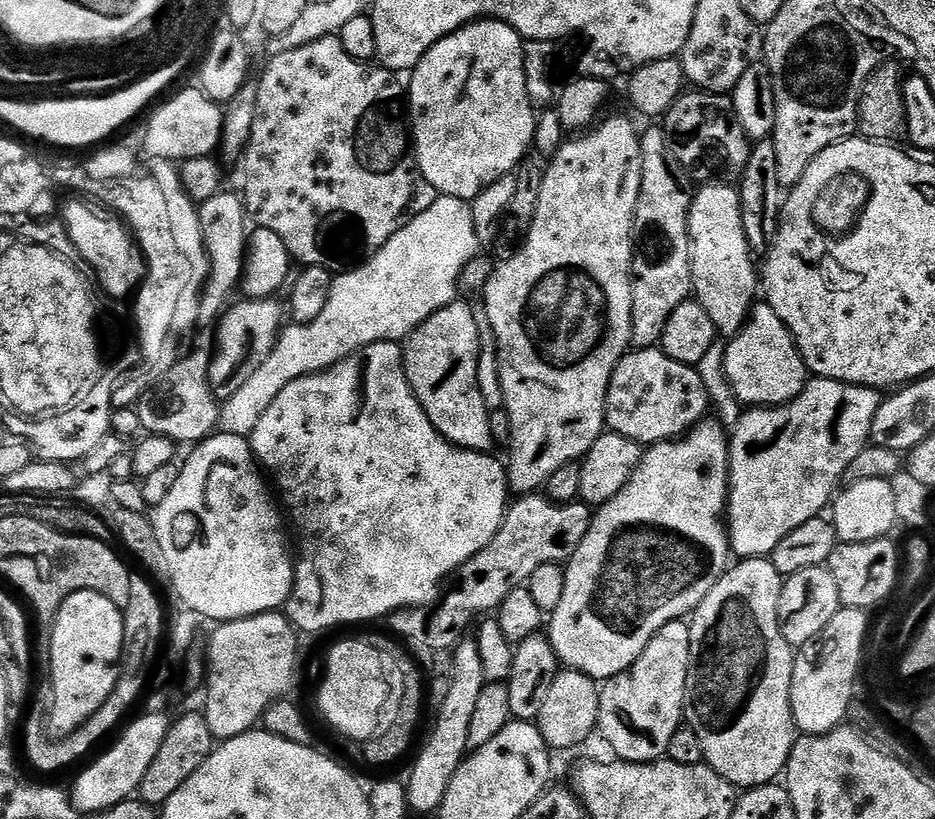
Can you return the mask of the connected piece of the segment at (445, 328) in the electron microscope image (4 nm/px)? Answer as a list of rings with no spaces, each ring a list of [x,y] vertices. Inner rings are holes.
[[[450,303],[435,312],[408,337],[403,345],[404,369],[416,401],[438,434],[445,436],[457,448],[488,454],[494,447],[490,430],[492,412],[486,406],[486,398],[482,398],[482,390],[478,386],[478,322],[474,322],[472,304],[460,303]]]

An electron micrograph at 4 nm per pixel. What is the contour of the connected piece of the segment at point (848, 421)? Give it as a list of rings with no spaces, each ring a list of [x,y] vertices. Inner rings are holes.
[[[819,378],[809,379],[804,385],[804,389],[797,394],[795,400],[789,404],[782,404],[774,408],[752,408],[736,424],[736,433],[733,431],[730,436],[730,451],[728,454],[728,506],[726,509],[726,527],[728,530],[728,543],[733,557],[740,560],[759,560],[761,558],[771,557],[772,551],[790,534],[793,530],[798,530],[805,522],[817,519],[820,512],[833,503],[838,489],[841,487],[840,479],[843,481],[848,475],[850,462],[862,454],[862,450],[869,447],[870,437],[872,435],[872,423],[874,414],[878,414],[880,409],[881,393],[874,388],[863,388],[857,384],[843,384],[837,380],[822,380]]]

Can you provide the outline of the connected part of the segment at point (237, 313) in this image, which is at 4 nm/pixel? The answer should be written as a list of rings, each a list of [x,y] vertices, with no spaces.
[[[244,298],[241,301],[232,310],[225,311],[215,325],[216,349],[210,352],[208,381],[221,401],[229,400],[234,390],[239,390],[250,379],[250,374],[254,374],[254,370],[258,370],[258,366],[270,358],[286,324],[286,308],[279,304],[279,299]]]

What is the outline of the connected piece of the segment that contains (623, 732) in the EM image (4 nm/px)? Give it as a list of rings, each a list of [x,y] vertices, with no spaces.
[[[675,620],[658,634],[637,660],[622,674],[603,681],[600,688],[598,732],[629,764],[651,764],[667,757],[670,738],[685,723],[684,695],[690,666],[690,630],[684,620]]]

